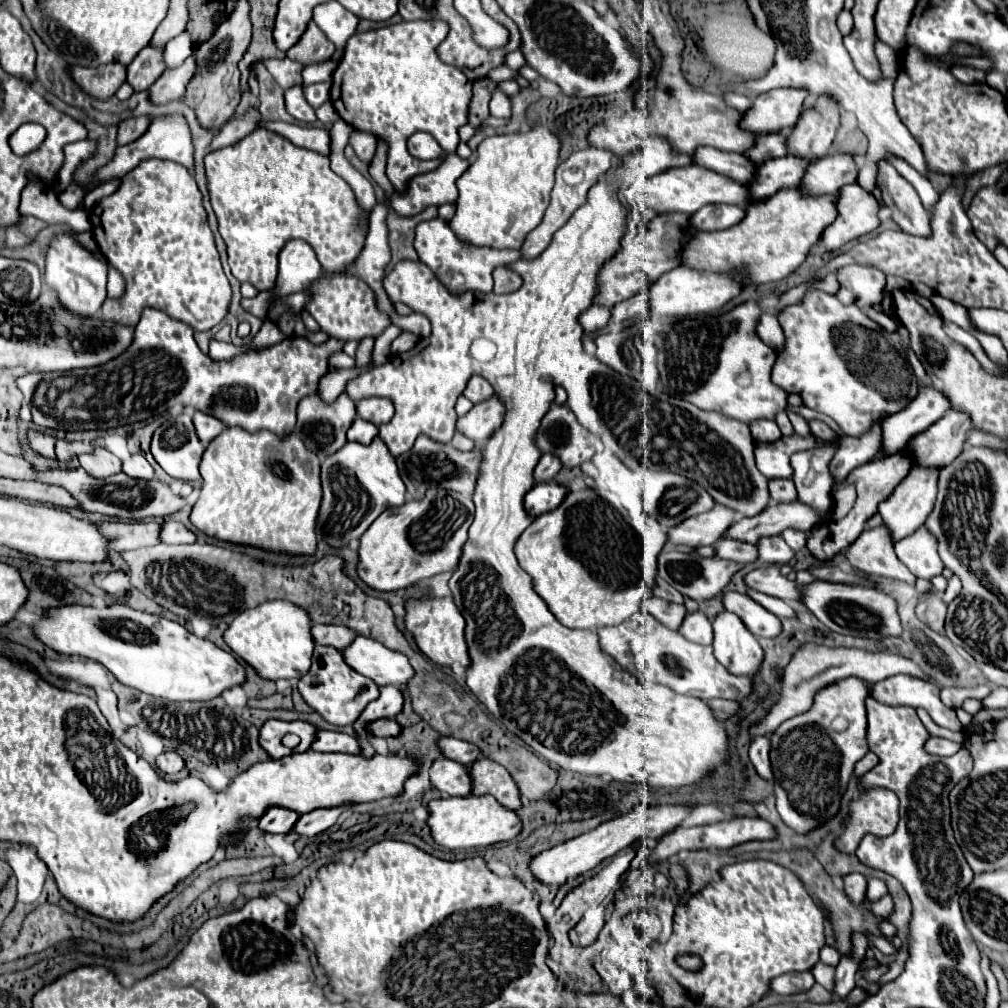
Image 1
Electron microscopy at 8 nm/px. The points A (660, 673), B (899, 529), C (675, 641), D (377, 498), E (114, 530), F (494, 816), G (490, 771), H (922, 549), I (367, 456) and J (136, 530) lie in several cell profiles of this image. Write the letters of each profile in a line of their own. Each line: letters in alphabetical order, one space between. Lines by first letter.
A C
B
D I
E J
F
G
H

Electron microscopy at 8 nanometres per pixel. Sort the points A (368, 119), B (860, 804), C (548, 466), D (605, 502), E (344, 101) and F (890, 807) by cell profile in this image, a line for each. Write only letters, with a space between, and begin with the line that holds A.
A E
B F
C
D

